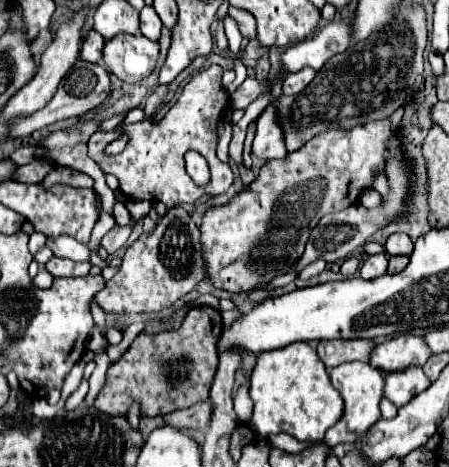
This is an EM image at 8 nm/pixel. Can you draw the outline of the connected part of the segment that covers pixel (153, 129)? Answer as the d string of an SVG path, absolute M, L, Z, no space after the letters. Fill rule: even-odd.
M210 66L210 68L200 70L184 86L178 102L170 108L170 112L166 114L166 118L162 122L136 122L136 124L124 124L118 130L112 130L112 132L102 132L102 130L94 132L90 136L90 140L88 140L88 154L90 154L90 158L102 168L104 174L114 174L120 180L122 194L126 198L132 198L132 200L148 200L148 202L156 202L156 200L160 202L162 200L168 208L172 208L172 206L182 204L182 202L194 204L204 194L212 194L212 196L224 194L230 188L230 184L234 182L234 174L232 174L232 168L228 164L224 164L224 162L220 162L216 158L216 142L218 142L216 126L218 126L222 114L228 108L228 92L220 84L220 78L222 78L222 68L220 66ZM122 134L128 136L126 148L120 154L106 154L106 146L110 142L114 142L116 138L120 138ZM190 150L200 152L208 160L208 166L210 166L210 182L206 186L196 186L194 180L186 172L184 154L190 152Z

